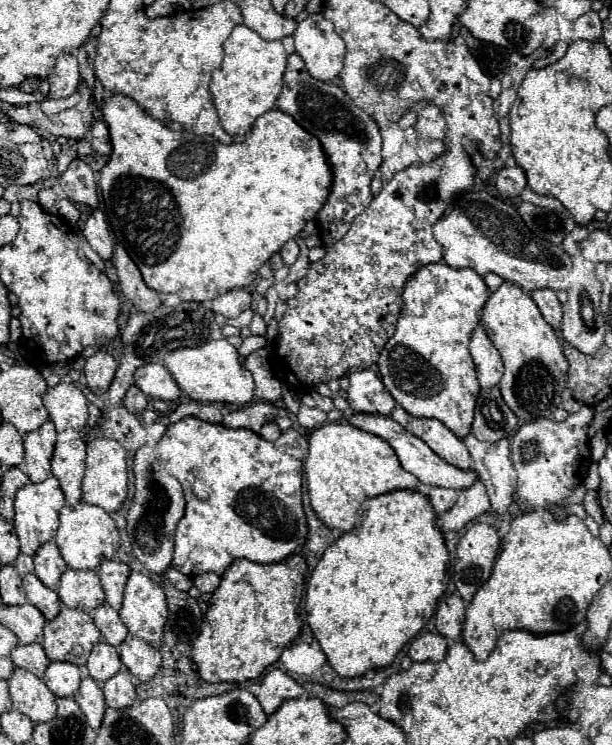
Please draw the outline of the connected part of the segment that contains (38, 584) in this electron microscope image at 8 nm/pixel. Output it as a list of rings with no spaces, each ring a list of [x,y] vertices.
[[[33,572],[25,574],[21,580],[23,580],[23,588],[25,588],[25,598],[31,604],[35,604],[45,614],[45,618],[53,618],[61,608],[59,594],[53,588],[49,588],[47,584],[43,584]]]

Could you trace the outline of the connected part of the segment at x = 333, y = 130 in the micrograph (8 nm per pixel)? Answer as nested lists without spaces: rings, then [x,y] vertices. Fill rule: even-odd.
[[[291,54],[285,68],[283,78],[283,92],[277,100],[277,108],[289,114],[303,130],[311,132],[321,146],[321,152],[327,158],[331,184],[327,198],[317,212],[319,228],[327,234],[329,242],[341,240],[353,218],[369,206],[371,194],[371,180],[375,170],[381,166],[381,128],[379,124],[365,114],[361,108],[353,104],[353,100],[343,92],[341,86],[333,82],[321,82],[309,76],[303,60],[297,54]]]

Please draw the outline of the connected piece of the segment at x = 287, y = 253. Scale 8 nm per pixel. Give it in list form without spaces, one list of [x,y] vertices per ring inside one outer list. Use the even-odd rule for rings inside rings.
[[[289,240],[289,242],[283,246],[283,260],[285,260],[285,264],[293,264],[295,258],[297,258],[297,254],[299,254],[297,242],[295,242],[295,240]]]

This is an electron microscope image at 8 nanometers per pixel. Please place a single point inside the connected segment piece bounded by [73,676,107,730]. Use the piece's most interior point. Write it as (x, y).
(89, 697)

